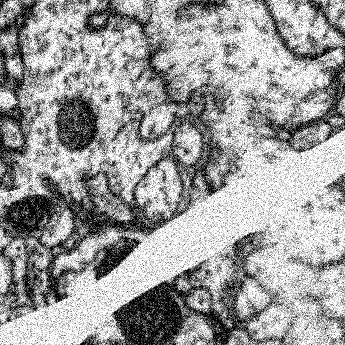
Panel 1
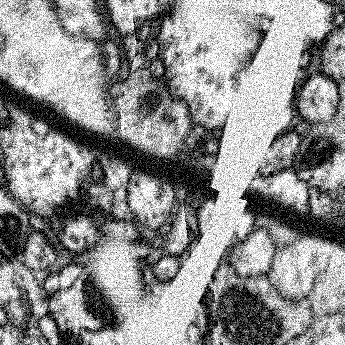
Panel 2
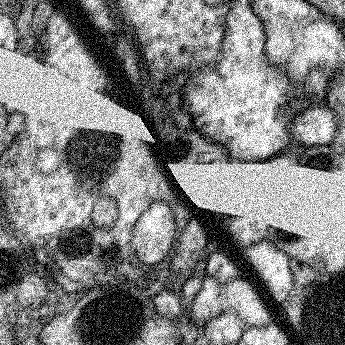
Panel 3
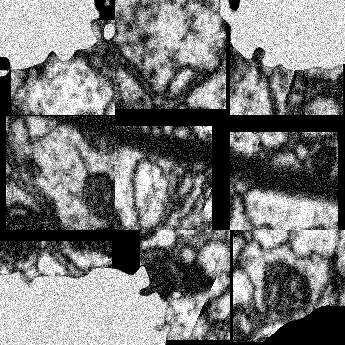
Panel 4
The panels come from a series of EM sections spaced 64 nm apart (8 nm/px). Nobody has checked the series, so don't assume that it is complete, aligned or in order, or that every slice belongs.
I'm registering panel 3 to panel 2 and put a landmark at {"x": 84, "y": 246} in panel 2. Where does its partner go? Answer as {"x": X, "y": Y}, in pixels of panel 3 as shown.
{"x": 84, "y": 277}

